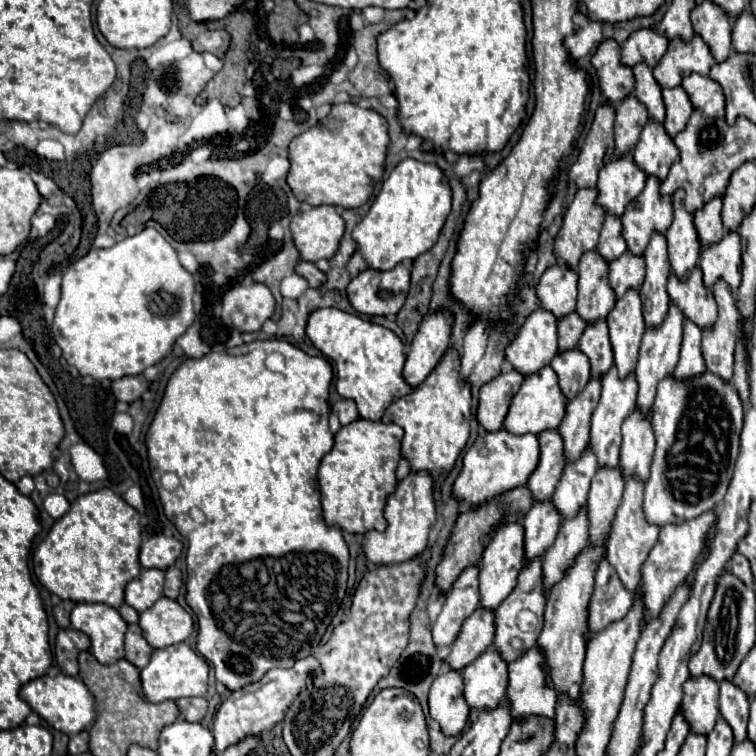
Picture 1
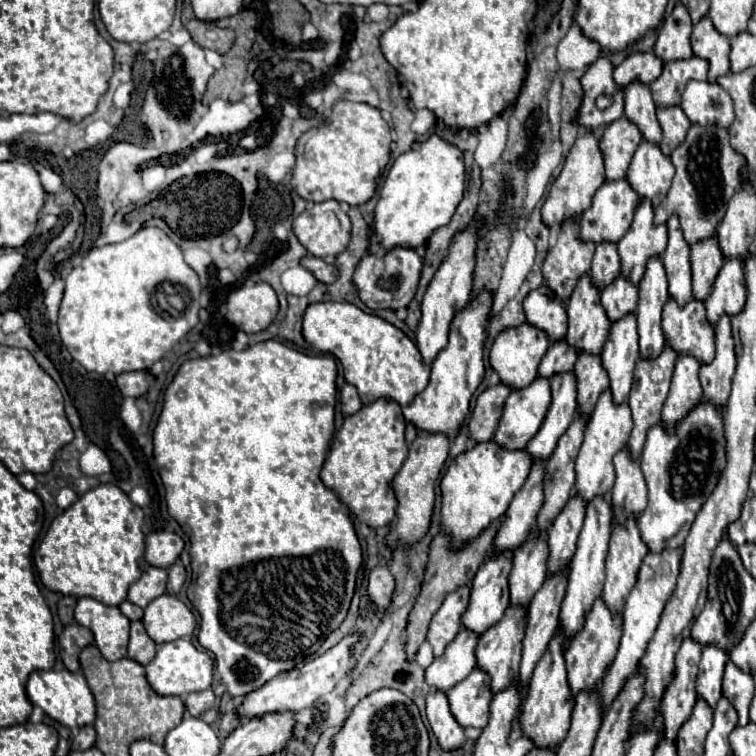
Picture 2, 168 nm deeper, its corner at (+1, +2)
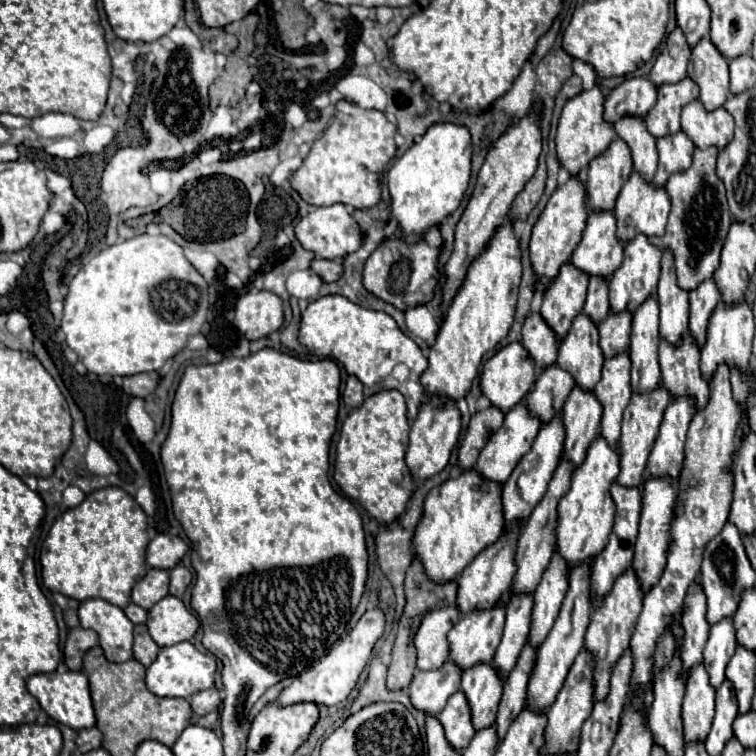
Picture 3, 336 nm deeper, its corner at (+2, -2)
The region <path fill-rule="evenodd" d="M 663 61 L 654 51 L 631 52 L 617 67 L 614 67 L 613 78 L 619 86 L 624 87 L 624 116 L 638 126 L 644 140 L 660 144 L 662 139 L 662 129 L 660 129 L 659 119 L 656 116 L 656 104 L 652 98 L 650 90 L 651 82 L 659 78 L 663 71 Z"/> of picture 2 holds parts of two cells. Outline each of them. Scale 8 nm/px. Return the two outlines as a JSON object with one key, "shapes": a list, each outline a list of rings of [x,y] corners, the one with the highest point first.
{"shapes":[[[[654,51],[631,52],[617,67],[614,67],[613,78],[621,87],[633,80],[639,80],[650,86],[663,71],[663,61]]],[[[633,80],[624,87],[624,116],[638,126],[644,140],[660,144],[662,129],[656,116],[656,104],[650,87],[639,80]]]]}

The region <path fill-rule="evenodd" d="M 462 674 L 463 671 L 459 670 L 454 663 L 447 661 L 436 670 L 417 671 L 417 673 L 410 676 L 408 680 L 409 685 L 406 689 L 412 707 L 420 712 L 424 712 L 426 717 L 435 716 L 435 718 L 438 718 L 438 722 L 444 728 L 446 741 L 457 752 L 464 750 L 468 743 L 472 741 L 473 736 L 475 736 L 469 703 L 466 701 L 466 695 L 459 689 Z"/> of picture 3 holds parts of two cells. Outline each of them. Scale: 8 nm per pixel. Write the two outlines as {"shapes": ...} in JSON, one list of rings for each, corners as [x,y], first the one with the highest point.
{"shapes":[[[[451,661],[436,669],[417,671],[410,676],[406,689],[412,707],[427,716],[438,716],[448,697],[458,692],[463,671]]],[[[460,689],[448,697],[446,707],[435,718],[438,718],[438,722],[444,728],[446,741],[457,752],[464,750],[475,736],[469,703],[466,701],[466,695]]]]}

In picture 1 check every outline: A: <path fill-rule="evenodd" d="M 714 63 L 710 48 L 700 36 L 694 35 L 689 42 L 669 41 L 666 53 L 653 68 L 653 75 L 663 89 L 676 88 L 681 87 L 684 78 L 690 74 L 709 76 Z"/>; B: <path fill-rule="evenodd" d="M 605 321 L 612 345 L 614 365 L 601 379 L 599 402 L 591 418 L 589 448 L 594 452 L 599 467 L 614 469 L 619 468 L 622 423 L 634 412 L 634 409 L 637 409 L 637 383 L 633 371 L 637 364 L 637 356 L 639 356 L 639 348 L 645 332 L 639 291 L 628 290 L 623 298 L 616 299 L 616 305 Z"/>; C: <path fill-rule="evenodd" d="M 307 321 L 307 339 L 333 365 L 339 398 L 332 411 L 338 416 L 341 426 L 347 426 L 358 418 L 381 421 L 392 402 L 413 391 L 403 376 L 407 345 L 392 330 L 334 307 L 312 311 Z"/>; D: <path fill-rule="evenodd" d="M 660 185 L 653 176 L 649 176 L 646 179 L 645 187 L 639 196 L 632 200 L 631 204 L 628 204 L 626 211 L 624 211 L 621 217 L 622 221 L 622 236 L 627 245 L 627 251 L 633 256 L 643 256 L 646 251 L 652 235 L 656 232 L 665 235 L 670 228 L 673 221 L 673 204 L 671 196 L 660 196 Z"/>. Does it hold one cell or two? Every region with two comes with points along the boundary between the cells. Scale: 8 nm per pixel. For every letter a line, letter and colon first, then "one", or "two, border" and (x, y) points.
A: one
B: two, border (615, 365), (617, 375), (621, 379), (632, 373)
C: two, border (339, 398), (350, 398), (355, 403), (361, 417)
D: one

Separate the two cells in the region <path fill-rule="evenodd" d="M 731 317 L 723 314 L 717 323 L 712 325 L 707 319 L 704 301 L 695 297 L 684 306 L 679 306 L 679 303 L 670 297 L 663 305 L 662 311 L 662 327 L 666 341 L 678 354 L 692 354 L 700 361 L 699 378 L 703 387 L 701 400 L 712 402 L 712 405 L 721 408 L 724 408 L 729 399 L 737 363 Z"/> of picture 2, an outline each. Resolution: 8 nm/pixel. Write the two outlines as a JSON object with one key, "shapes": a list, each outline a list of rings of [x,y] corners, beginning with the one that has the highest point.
{"shapes":[[[[668,298],[663,305],[662,327],[666,341],[678,354],[692,354],[700,363],[708,363],[716,354],[714,325],[709,323],[704,301],[693,298],[679,306]]],[[[723,314],[714,324],[716,354],[711,362],[700,363],[699,369],[699,378],[703,387],[701,400],[712,402],[712,405],[721,408],[724,408],[729,399],[737,363],[731,317]]]]}

